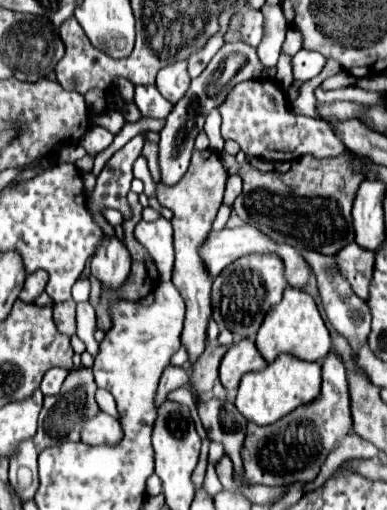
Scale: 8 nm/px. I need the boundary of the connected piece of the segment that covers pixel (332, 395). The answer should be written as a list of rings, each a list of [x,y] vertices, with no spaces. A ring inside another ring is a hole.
[[[331,354],[323,360],[323,394],[313,402],[299,406],[291,414],[277,420],[273,426],[247,424],[247,436],[241,448],[245,476],[251,484],[265,486],[293,486],[297,482],[313,482],[327,460],[329,452],[341,442],[341,438],[353,432],[351,402],[345,366],[339,356]]]

